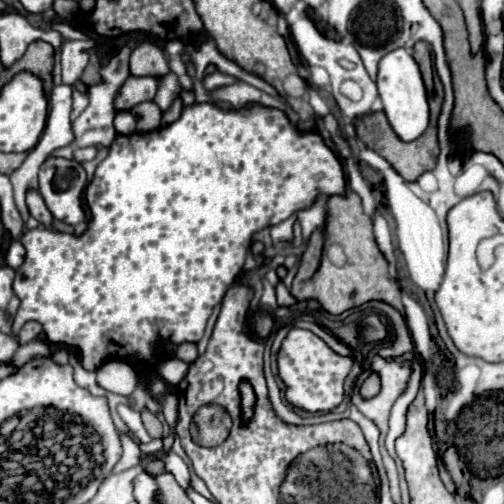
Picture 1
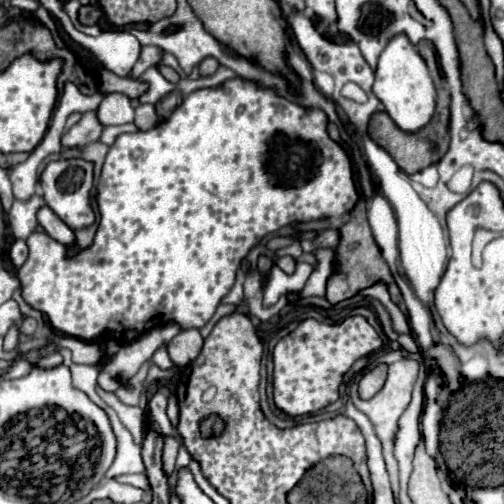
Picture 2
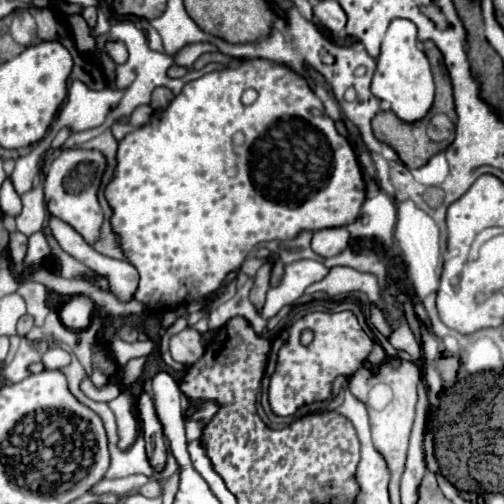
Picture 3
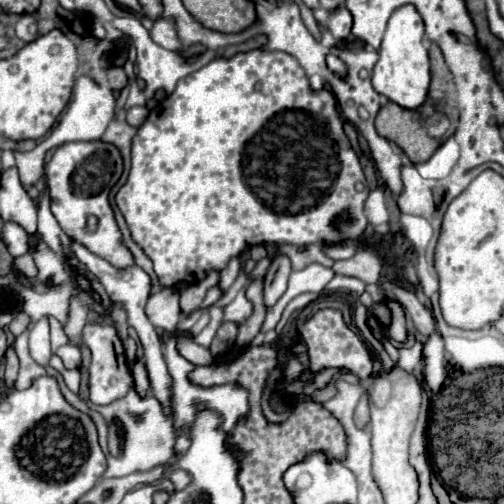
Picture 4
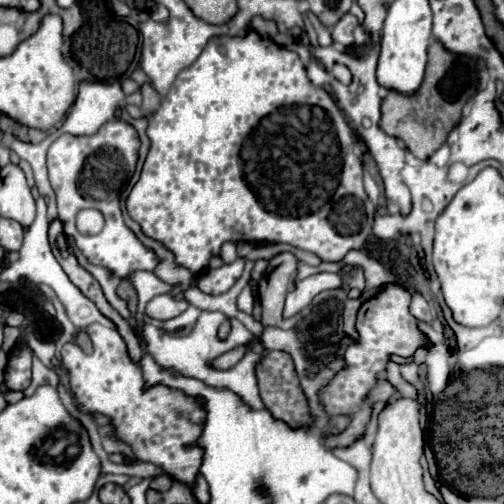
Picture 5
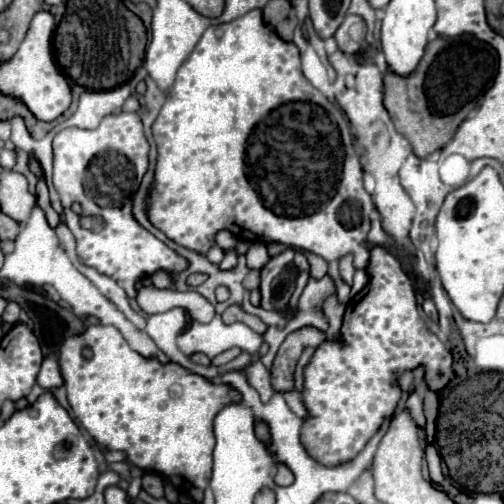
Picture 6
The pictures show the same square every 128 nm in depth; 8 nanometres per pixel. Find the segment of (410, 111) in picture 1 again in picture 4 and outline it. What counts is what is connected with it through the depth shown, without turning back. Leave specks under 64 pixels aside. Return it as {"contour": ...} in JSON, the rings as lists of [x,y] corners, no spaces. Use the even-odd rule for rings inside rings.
{"contour":[[[404,4],[394,10],[394,14],[388,20],[378,54],[380,58],[372,74],[372,84],[376,92],[384,94],[388,100],[400,104],[402,108],[412,110],[418,108],[428,94],[430,66],[428,66],[428,48],[424,44],[424,22],[414,4]]]}

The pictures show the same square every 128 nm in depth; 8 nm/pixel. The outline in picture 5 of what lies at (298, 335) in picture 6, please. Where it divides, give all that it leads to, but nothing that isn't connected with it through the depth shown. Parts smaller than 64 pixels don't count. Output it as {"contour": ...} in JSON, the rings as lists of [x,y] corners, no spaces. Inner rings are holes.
{"contour":[[[272,350],[268,356],[262,358],[262,362],[258,364],[258,384],[260,384],[260,394],[264,400],[264,406],[272,412],[272,416],[288,422],[290,426],[304,426],[304,424],[312,424],[314,418],[308,412],[308,404],[304,400],[304,392],[300,388],[300,380],[298,374],[294,370],[294,362],[292,356],[288,352],[282,350]]]}

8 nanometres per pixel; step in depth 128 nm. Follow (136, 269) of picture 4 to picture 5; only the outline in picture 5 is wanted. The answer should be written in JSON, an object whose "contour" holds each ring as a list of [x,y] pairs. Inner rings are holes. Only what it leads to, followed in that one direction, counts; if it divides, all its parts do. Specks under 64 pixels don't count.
{"contour":[[[132,272],[130,276],[128,276],[128,280],[136,286],[136,290],[138,290],[138,300],[140,300],[140,304],[138,304],[138,314],[136,314],[136,318],[138,320],[142,320],[144,318],[144,306],[146,306],[146,302],[150,300],[150,298],[154,298],[154,296],[158,296],[158,294],[168,294],[174,286],[170,286],[170,284],[166,284],[166,282],[162,282],[162,280],[158,280],[156,278],[156,274],[154,272]]]}

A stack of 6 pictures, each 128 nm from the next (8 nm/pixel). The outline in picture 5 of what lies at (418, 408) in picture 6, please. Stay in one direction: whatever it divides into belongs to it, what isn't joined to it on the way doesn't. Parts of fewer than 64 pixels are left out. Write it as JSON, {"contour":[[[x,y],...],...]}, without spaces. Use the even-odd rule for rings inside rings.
{"contour":[[[394,362],[387,364],[386,373],[387,380],[399,391],[401,396],[413,399],[418,398],[416,388],[412,384],[407,383],[402,378],[400,373],[400,366],[398,364],[394,364]]]}

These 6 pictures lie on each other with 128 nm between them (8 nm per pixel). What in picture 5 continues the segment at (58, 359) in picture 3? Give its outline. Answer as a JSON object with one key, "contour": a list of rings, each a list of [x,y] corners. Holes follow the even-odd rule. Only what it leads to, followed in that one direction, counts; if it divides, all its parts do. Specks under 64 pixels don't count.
{"contour":[[[92,324],[86,328],[92,340],[92,354],[84,354],[74,342],[62,346],[62,364],[68,370],[74,404],[84,414],[102,414],[110,418],[114,438],[126,442],[136,460],[160,466],[172,480],[194,486],[202,464],[202,448],[196,446],[204,428],[204,400],[192,398],[182,390],[162,384],[144,388],[142,366],[136,364],[126,350],[118,330]]]}

